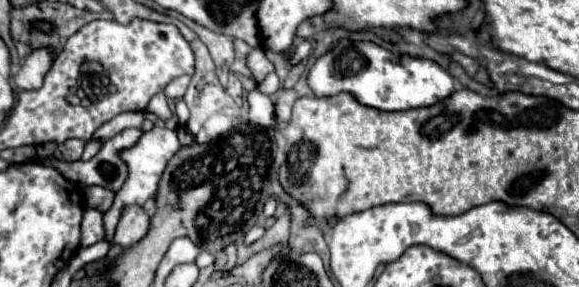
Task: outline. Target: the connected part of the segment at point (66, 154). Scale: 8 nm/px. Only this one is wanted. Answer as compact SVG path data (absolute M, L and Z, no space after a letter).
M67 139L67 141L59 143L55 157L61 161L79 161L83 147L85 147L85 143L81 139Z

